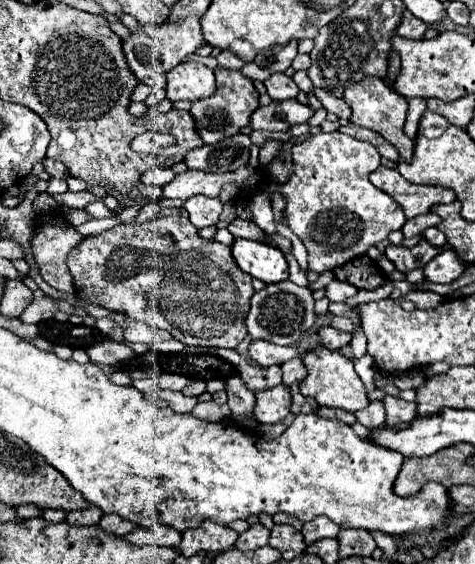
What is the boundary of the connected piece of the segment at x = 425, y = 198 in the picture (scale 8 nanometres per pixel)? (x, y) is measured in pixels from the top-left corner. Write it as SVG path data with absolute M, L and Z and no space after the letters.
M379 167L369 175L369 179L377 189L381 189L389 197L393 197L401 205L401 209L405 211L405 215L409 219L429 213L429 209L437 203L453 203L455 201L455 193L451 189L409 183L397 173L397 169Z

